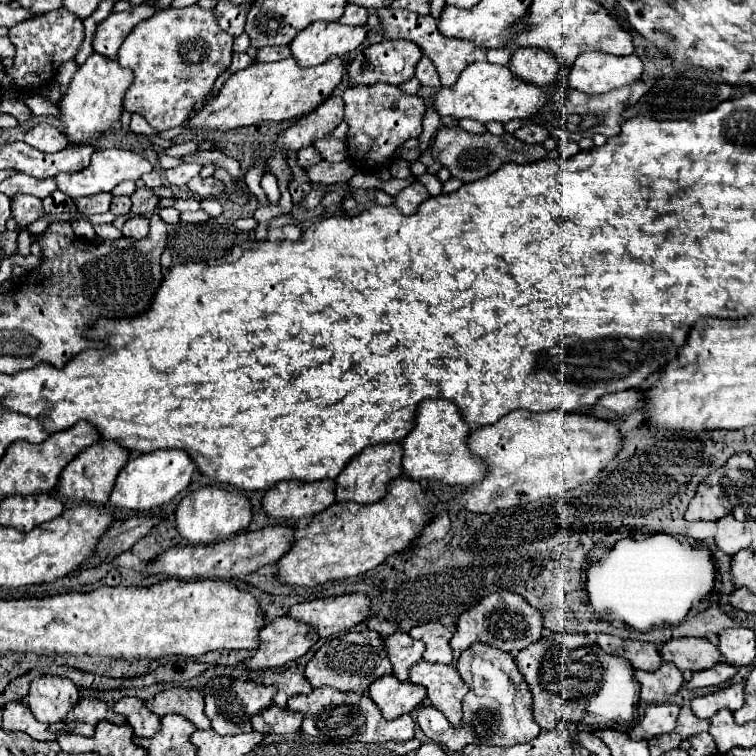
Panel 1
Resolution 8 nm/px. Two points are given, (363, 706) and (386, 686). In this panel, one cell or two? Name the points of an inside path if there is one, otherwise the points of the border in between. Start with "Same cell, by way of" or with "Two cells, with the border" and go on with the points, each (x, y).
Two cells, with the border (367, 693), (377, 704), (377, 707), (381, 710), (381, 715), (385, 719), (398, 719), (403, 715), (409, 714)

